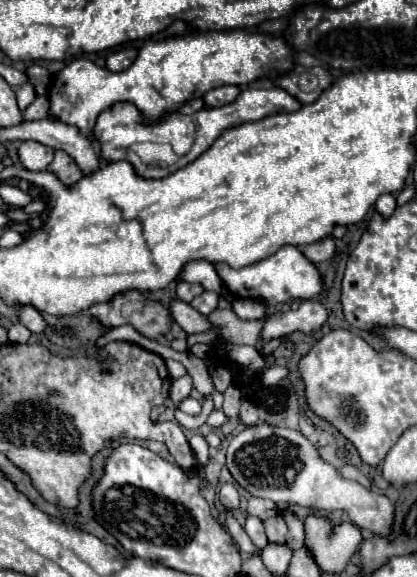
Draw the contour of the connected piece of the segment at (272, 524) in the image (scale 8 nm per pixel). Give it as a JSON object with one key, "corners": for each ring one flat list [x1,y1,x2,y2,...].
{"corners":[[280,515,270,517,268,521,264,521,264,525,266,525,266,535,268,535,270,543,284,543,284,535,286,535,288,527]]}

